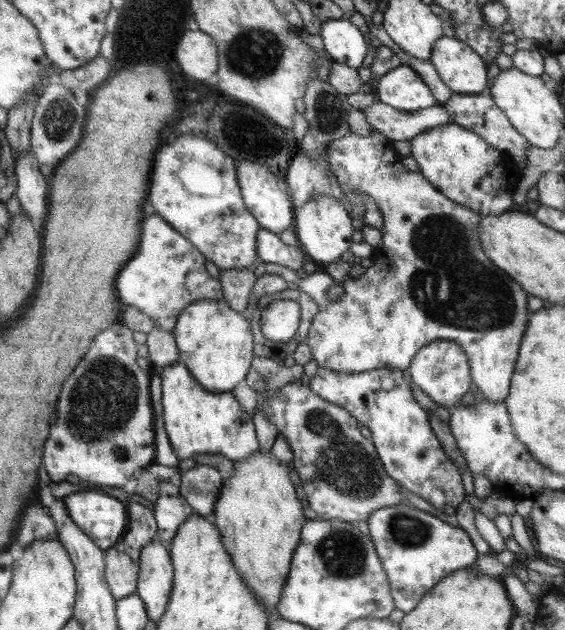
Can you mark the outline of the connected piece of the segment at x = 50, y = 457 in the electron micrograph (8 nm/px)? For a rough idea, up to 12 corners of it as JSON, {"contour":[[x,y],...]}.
{"contour":[[119,322],[63,381],[52,482],[154,467],[150,373]]}

